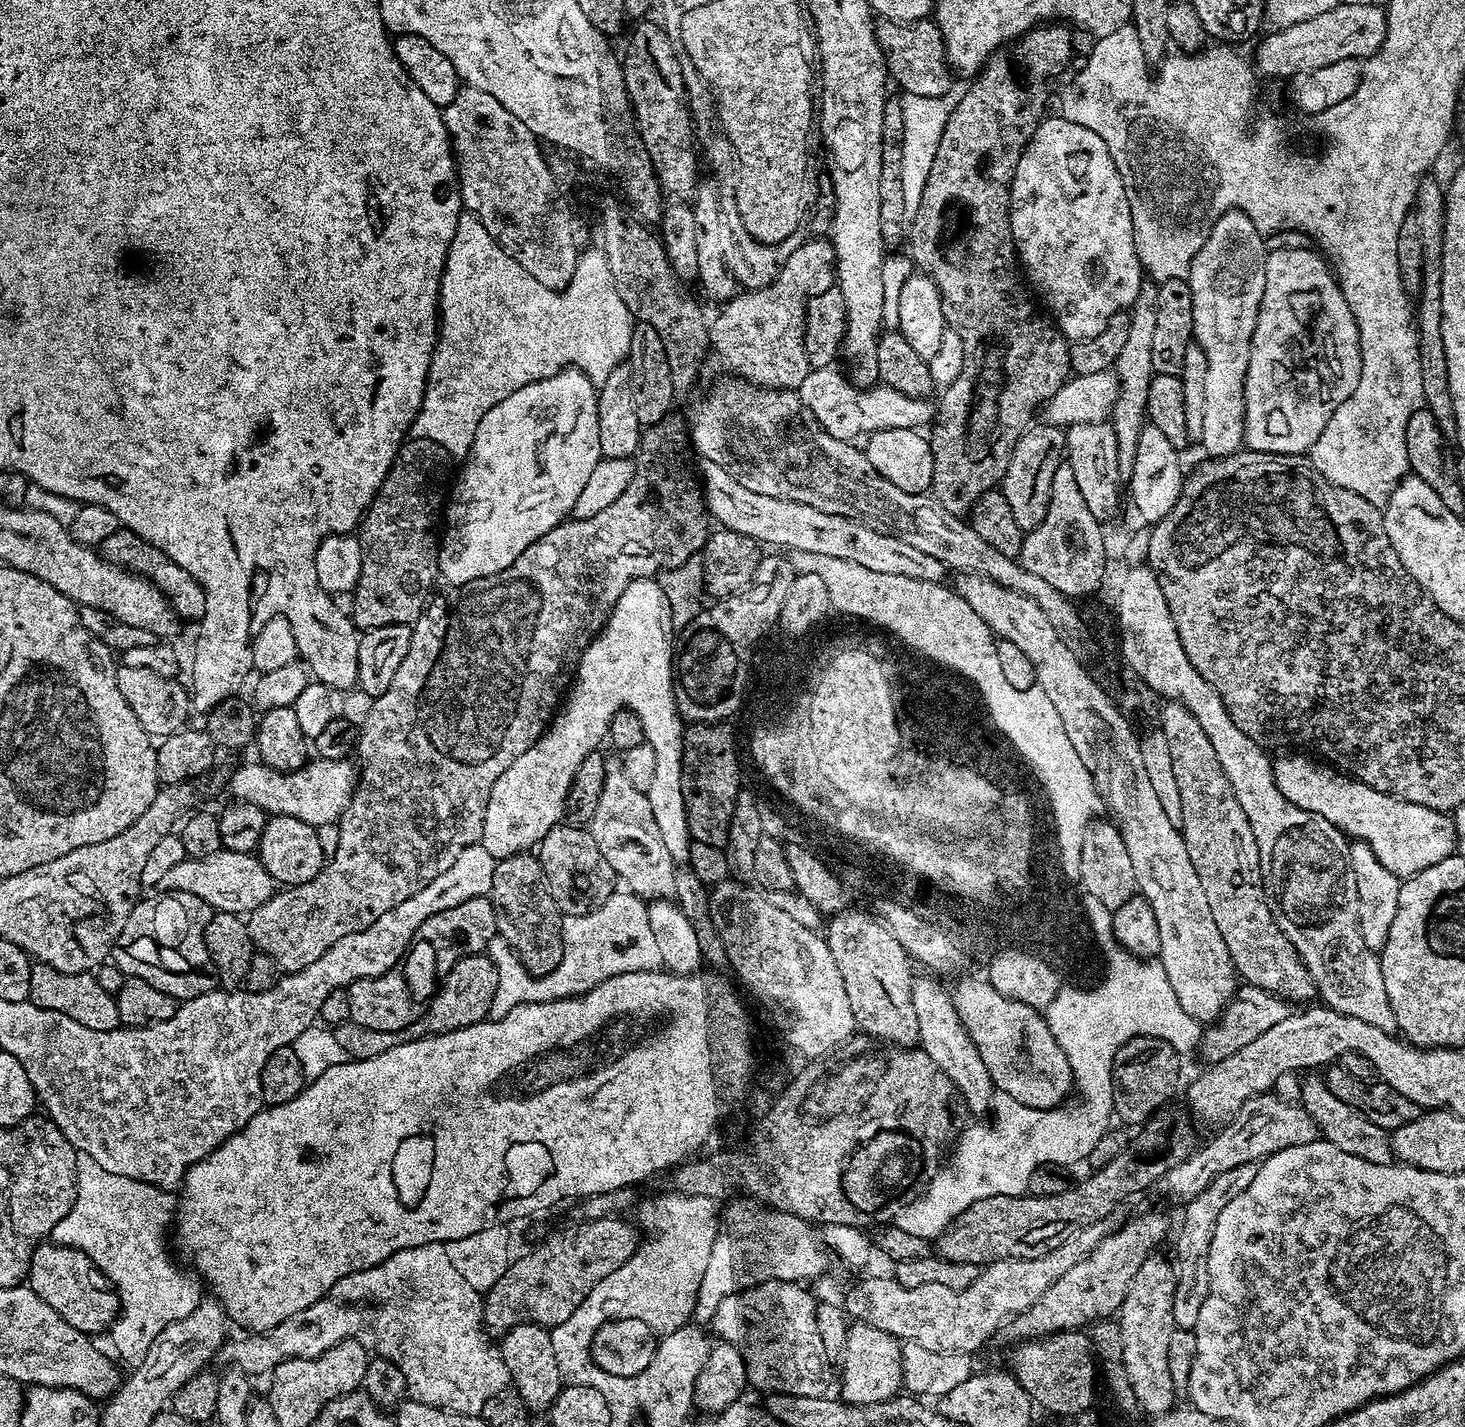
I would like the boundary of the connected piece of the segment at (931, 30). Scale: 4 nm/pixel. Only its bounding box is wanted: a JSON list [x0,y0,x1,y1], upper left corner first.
[875,19,953,98]

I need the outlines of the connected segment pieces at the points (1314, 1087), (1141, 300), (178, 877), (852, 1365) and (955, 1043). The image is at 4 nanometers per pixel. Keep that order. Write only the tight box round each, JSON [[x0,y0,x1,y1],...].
[[1299,1072,1395,1165],[1110,282,1157,470],[159,850,274,914],[838,1322,905,1404],[911,975,994,1113]]

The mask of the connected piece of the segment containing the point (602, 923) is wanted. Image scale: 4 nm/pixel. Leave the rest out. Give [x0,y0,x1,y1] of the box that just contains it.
[486,890,662,1020]

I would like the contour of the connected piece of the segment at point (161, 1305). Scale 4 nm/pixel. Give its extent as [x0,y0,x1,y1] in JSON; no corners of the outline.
[50,1154,201,1366]

